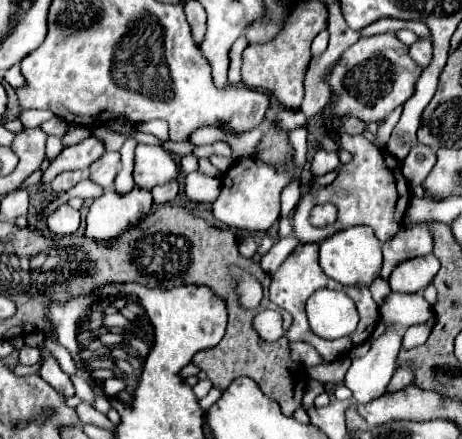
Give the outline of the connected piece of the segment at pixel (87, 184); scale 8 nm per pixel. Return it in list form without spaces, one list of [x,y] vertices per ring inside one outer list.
[[[82,178],[82,182],[78,184],[78,186],[74,186],[68,194],[70,196],[80,196],[80,198],[84,198],[84,200],[96,200],[100,194],[102,194],[104,190],[96,184],[92,184],[88,178]]]

